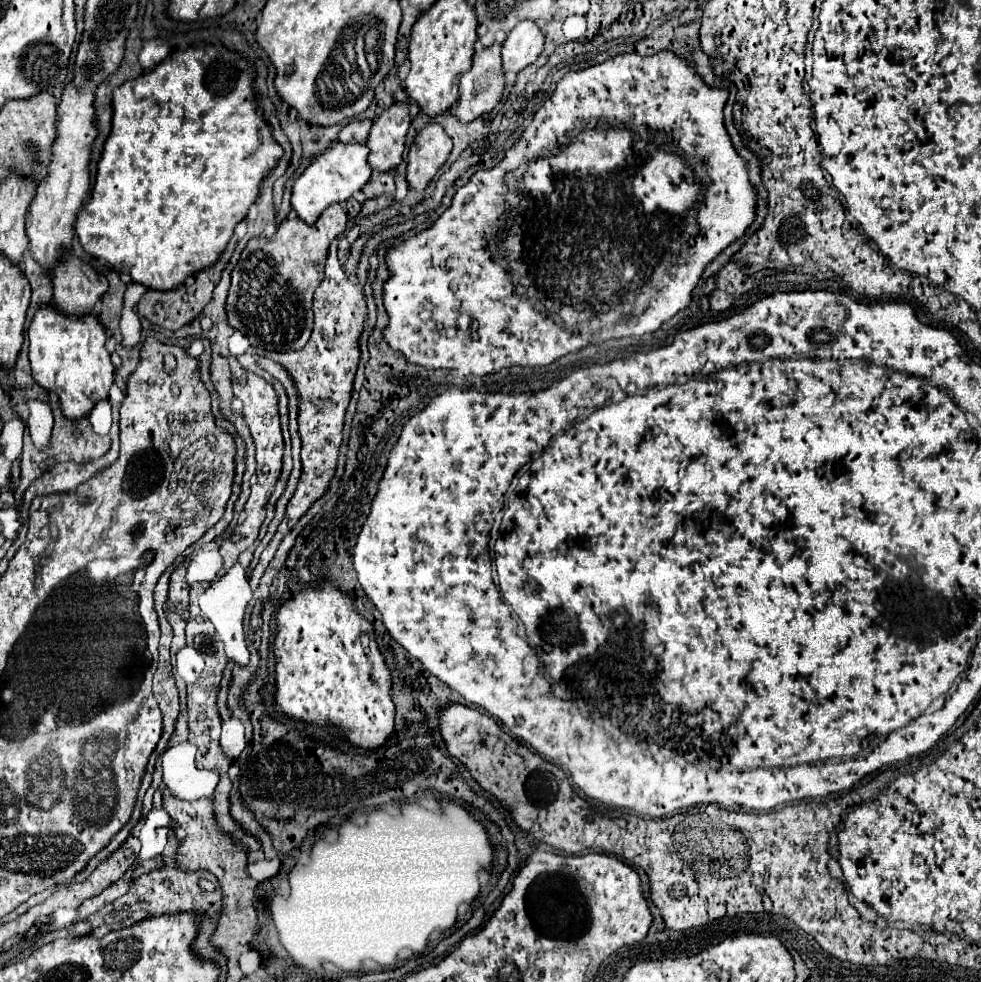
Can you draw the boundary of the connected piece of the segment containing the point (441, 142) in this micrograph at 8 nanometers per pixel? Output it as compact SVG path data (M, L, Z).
M426 125L408 151L406 183L416 191L426 191L432 177L446 163L452 151L452 139L440 125Z

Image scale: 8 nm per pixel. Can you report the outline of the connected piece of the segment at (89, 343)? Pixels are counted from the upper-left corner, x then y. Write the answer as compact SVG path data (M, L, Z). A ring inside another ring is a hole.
M44 305L30 323L28 337L32 377L42 389L56 391L66 419L82 419L96 403L108 399L108 389L114 383L114 365L106 351L108 337L100 329L98 317L64 317L52 305Z

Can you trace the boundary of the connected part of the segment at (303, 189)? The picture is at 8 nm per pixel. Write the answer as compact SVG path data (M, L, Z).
M334 143L328 151L318 155L312 165L294 181L292 187L292 209L306 225L314 225L316 219L322 215L326 207L332 203L348 201L356 191L360 191L370 179L370 165L368 165L368 147L366 145L344 145Z

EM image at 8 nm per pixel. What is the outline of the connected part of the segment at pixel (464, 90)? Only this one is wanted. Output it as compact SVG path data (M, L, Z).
M492 43L482 53L474 53L472 69L460 81L460 99L454 111L462 123L490 113L502 99L504 75L500 61L500 43Z

